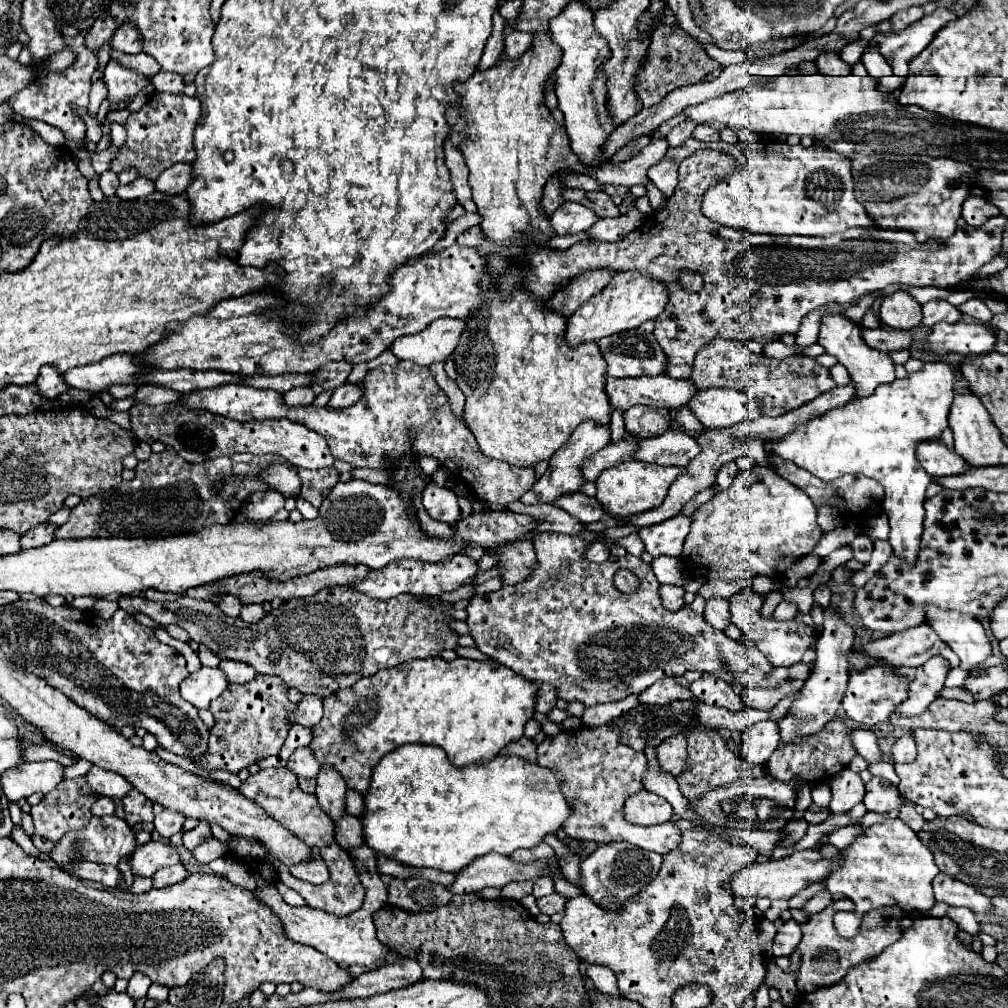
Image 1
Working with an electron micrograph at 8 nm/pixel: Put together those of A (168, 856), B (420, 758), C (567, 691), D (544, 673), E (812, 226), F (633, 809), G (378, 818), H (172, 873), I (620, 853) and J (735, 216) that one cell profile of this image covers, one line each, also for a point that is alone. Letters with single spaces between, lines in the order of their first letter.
A
B G
C D
E J
F
H
I

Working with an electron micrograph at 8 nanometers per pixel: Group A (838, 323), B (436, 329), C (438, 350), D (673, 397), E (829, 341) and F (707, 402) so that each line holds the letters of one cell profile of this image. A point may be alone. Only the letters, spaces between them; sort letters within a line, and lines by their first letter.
A E
B C
D
F

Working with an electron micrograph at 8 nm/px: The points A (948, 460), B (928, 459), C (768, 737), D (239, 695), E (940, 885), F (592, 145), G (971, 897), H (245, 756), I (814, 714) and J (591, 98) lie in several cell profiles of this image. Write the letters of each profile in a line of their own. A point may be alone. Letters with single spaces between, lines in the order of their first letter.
A B
C
D H
E G
F J
I

